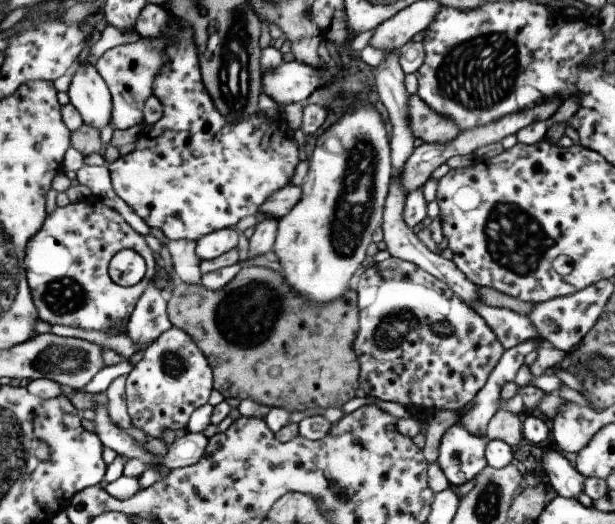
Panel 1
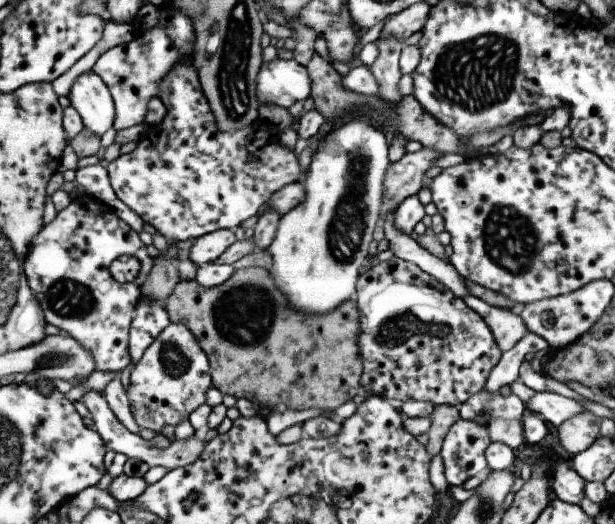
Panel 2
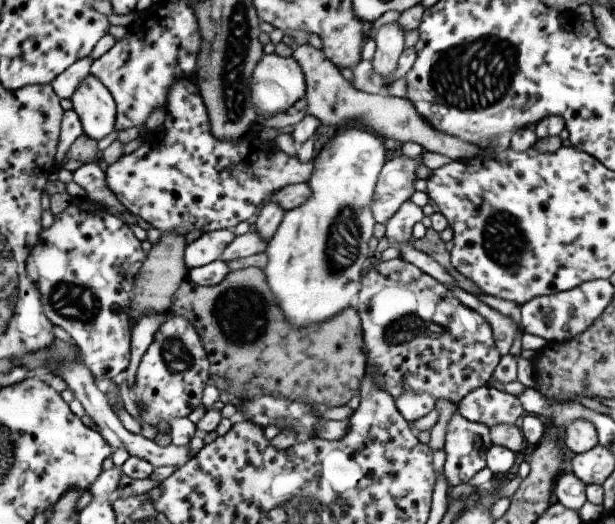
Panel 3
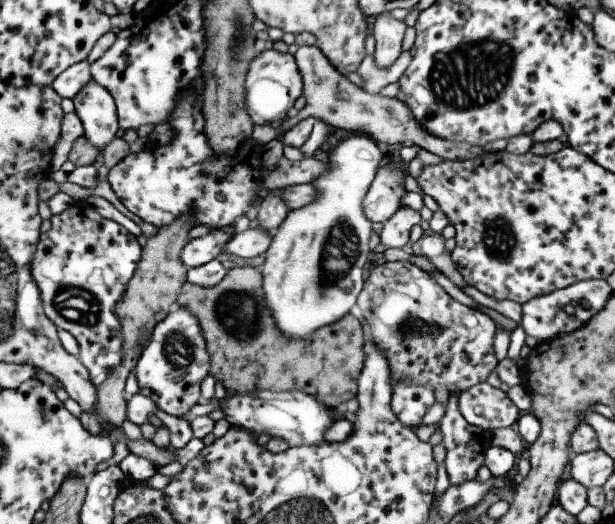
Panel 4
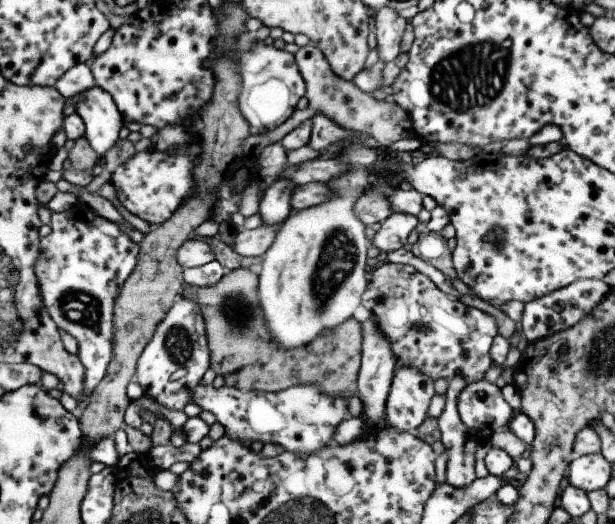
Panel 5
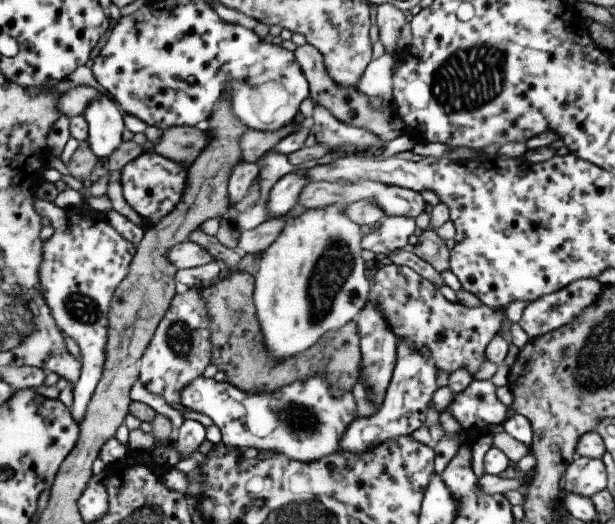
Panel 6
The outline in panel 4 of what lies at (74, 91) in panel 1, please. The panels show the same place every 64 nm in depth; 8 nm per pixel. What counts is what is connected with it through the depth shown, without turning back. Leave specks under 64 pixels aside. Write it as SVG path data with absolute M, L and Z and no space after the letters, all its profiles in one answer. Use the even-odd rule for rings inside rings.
M91 79L71 102L81 121L83 136L97 149L107 146L118 129L116 106L107 89Z

